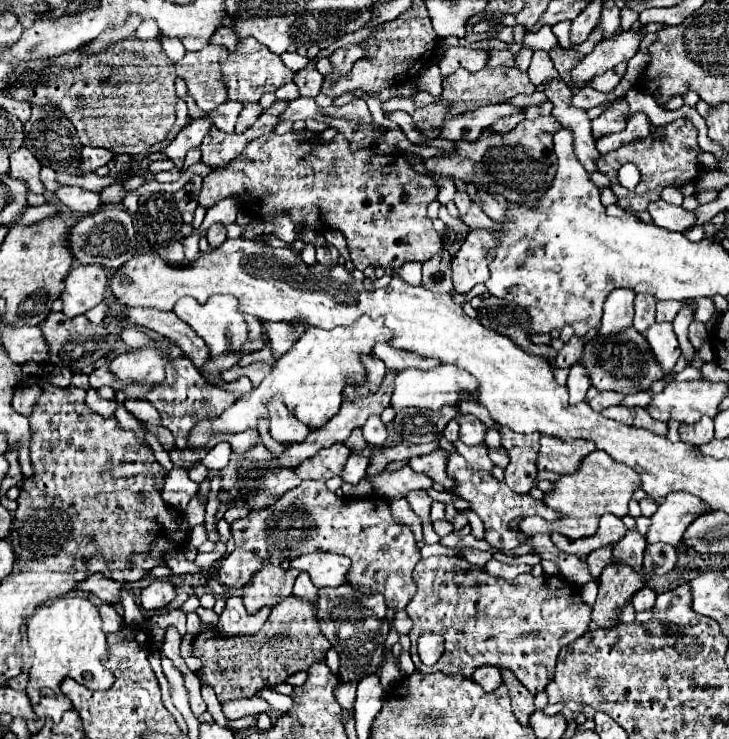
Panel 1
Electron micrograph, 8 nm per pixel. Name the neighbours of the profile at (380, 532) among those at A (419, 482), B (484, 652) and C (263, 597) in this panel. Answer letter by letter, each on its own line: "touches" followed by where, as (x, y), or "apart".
A: touches (382, 497)
B: touches (413, 582)
C: touches (259, 569)

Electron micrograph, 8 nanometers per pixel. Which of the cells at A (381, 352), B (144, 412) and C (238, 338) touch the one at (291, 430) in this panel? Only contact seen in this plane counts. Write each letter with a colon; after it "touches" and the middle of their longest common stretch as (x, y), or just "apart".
A: apart
B: apart
C: apart

